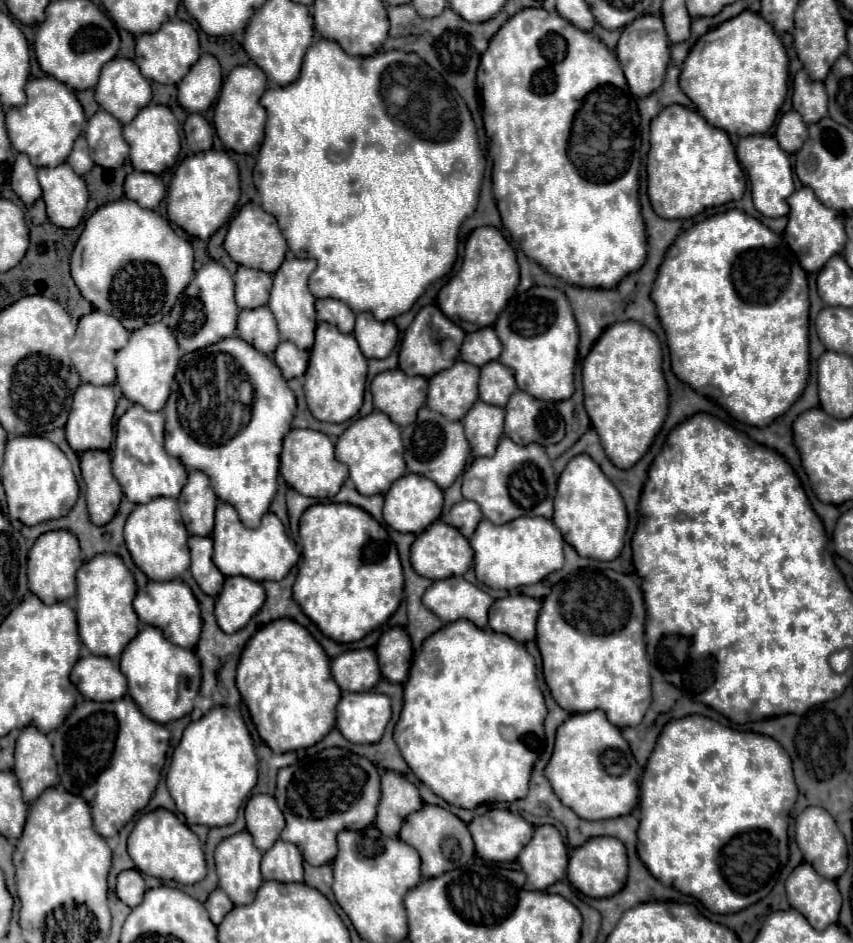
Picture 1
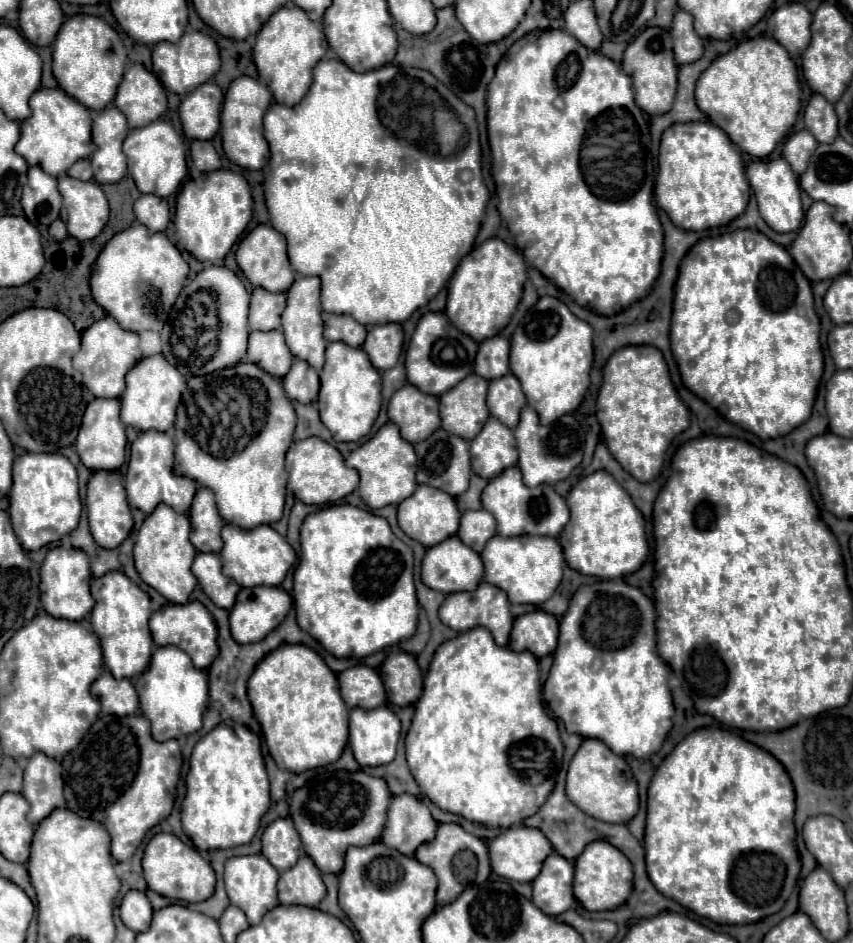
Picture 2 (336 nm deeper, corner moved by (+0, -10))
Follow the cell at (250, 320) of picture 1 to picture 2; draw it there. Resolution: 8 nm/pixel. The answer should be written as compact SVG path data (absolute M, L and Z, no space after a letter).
M283 330L251 332L247 360L261 366L271 376L283 378L293 364L293 356L289 348L285 346Z

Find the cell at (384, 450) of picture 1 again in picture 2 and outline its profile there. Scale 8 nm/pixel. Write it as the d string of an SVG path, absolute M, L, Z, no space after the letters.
M387 422L385 426L381 426L371 440L367 440L363 446L359 446L355 452L351 452L351 456L345 460L345 464L359 472L359 476L361 476L359 494L361 494L363 502L373 510L389 506L389 504L399 504L405 498L409 498L413 494L413 490L417 488L415 450L409 442L405 442L401 438L399 426L393 422Z

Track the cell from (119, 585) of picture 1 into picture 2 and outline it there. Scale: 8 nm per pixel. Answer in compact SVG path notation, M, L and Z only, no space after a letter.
M109 572L91 582L91 594L95 598L95 608L91 612L93 632L101 638L103 660L115 678L135 678L141 676L151 662L153 638L149 632L149 594L143 592L135 582L131 582L123 572Z

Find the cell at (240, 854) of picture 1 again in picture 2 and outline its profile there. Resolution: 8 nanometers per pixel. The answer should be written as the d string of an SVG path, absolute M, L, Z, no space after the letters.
M263 854L235 856L235 858L227 860L227 864L225 864L225 888L227 888L229 900L233 906L237 906L245 912L251 926L259 924L263 914L267 914L269 910L273 910L279 904L277 880L279 880L277 868Z

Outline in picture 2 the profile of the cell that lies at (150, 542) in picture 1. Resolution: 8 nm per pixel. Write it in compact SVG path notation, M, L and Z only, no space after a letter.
M157 506L153 514L149 514L137 534L135 542L135 568L139 576L143 578L145 584L153 586L159 594L163 594L169 602L173 604L185 604L189 602L189 596L193 588L197 586L197 578L191 572L193 558L197 550L189 542L189 516L187 514L177 514L171 506Z

